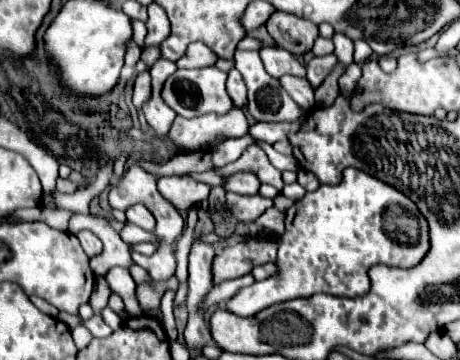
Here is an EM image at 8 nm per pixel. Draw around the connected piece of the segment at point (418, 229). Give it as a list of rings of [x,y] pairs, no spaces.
[[[346,168],[342,174],[342,182],[336,186],[322,184],[314,192],[306,192],[302,200],[298,200],[286,212],[286,230],[280,236],[280,248],[276,258],[276,274],[268,276],[266,280],[254,282],[252,286],[242,288],[234,298],[226,302],[226,308],[238,316],[252,316],[266,306],[312,296],[318,292],[332,294],[332,296],[358,296],[368,292],[368,268],[374,264],[386,266],[416,266],[428,252],[428,224],[416,204],[406,198],[396,188],[380,182],[378,178],[356,170]]]

